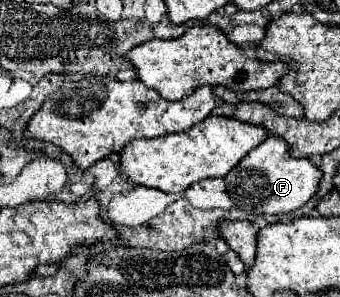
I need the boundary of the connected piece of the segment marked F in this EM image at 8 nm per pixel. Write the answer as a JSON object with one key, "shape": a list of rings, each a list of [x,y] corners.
{"shape":[[[268,135],[254,151],[250,151],[226,177],[226,191],[234,205],[254,215],[290,213],[304,207],[318,191],[322,171],[310,159],[296,159],[290,155],[290,147],[276,135]]]}

